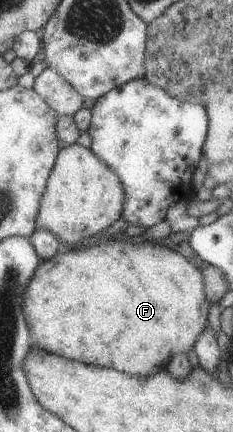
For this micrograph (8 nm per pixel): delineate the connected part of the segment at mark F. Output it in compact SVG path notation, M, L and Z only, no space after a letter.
M119 236L102 239L93 247L62 247L53 258L42 260L27 282L21 310L33 343L41 350L145 378L165 370L173 354L193 350L197 336L210 326L204 290L201 271L179 252L154 242Z

